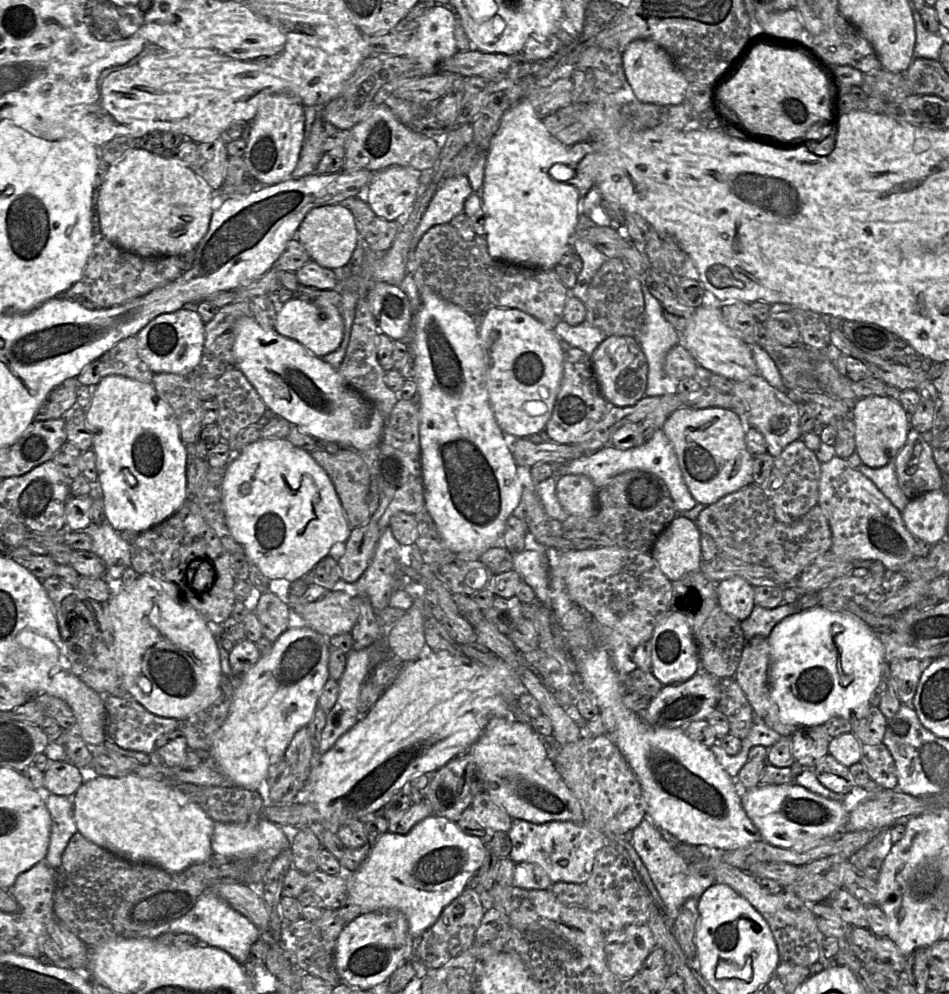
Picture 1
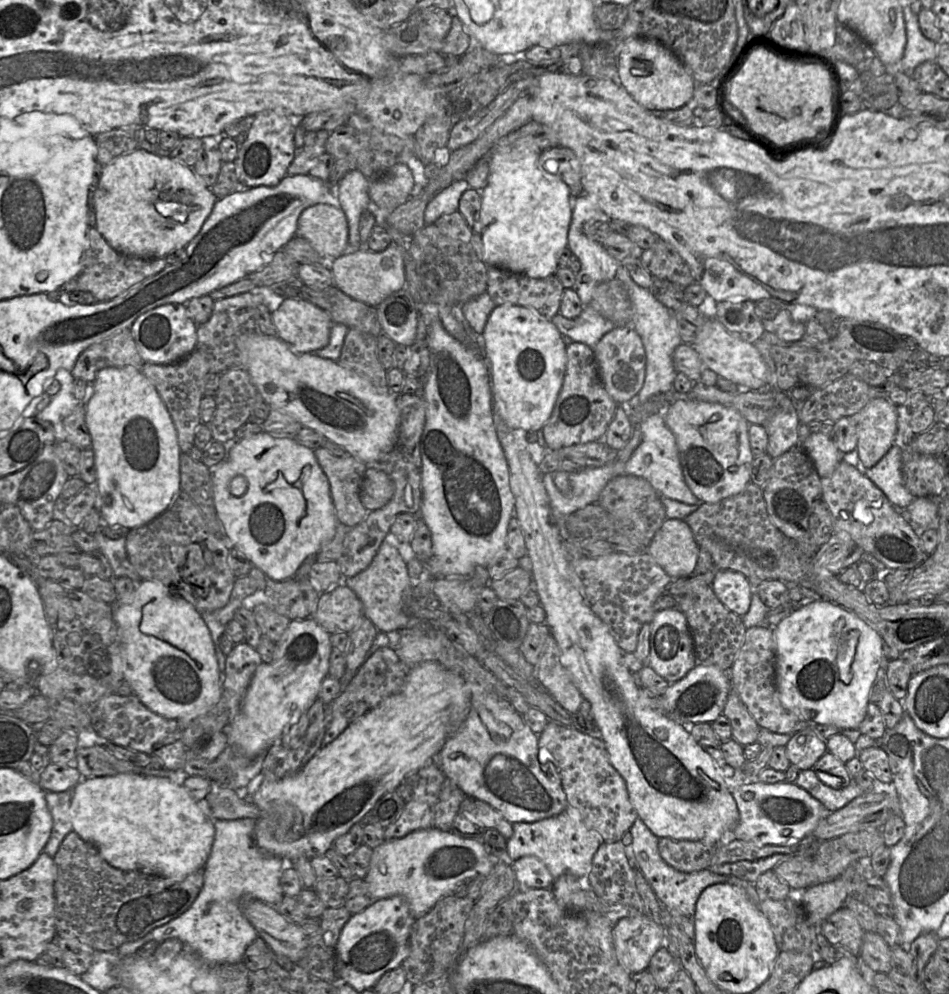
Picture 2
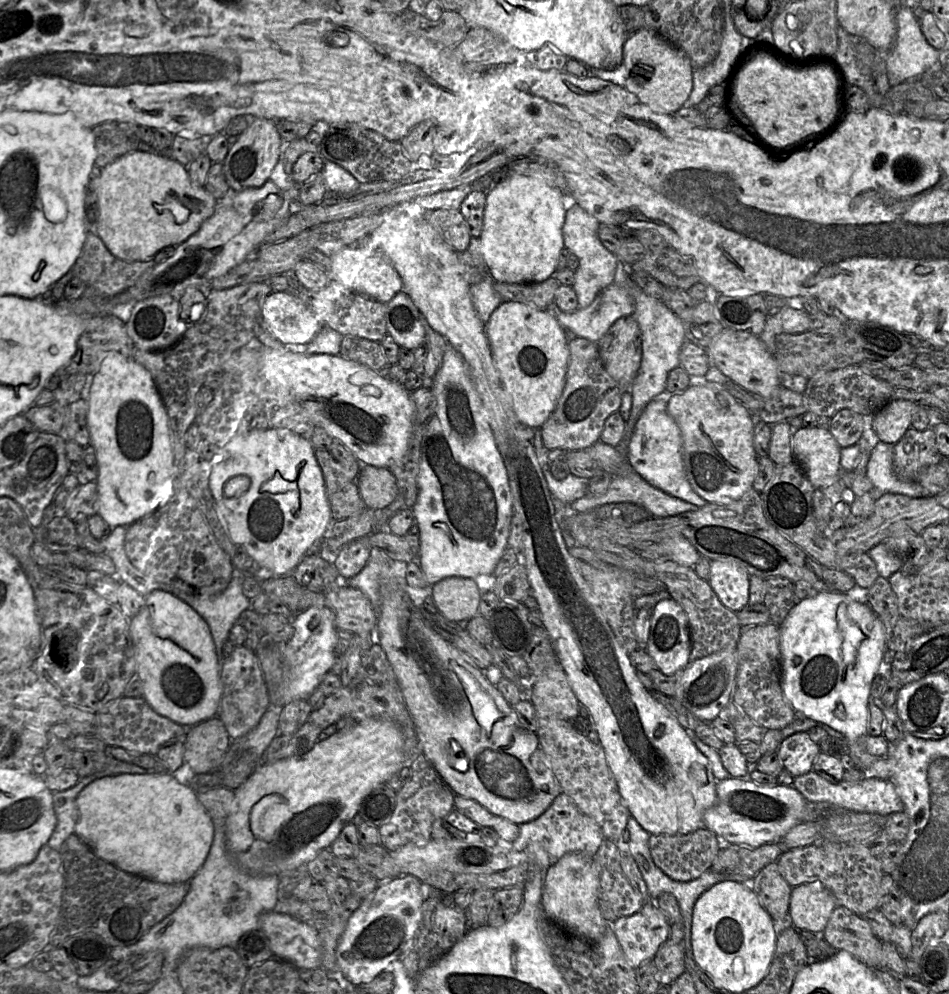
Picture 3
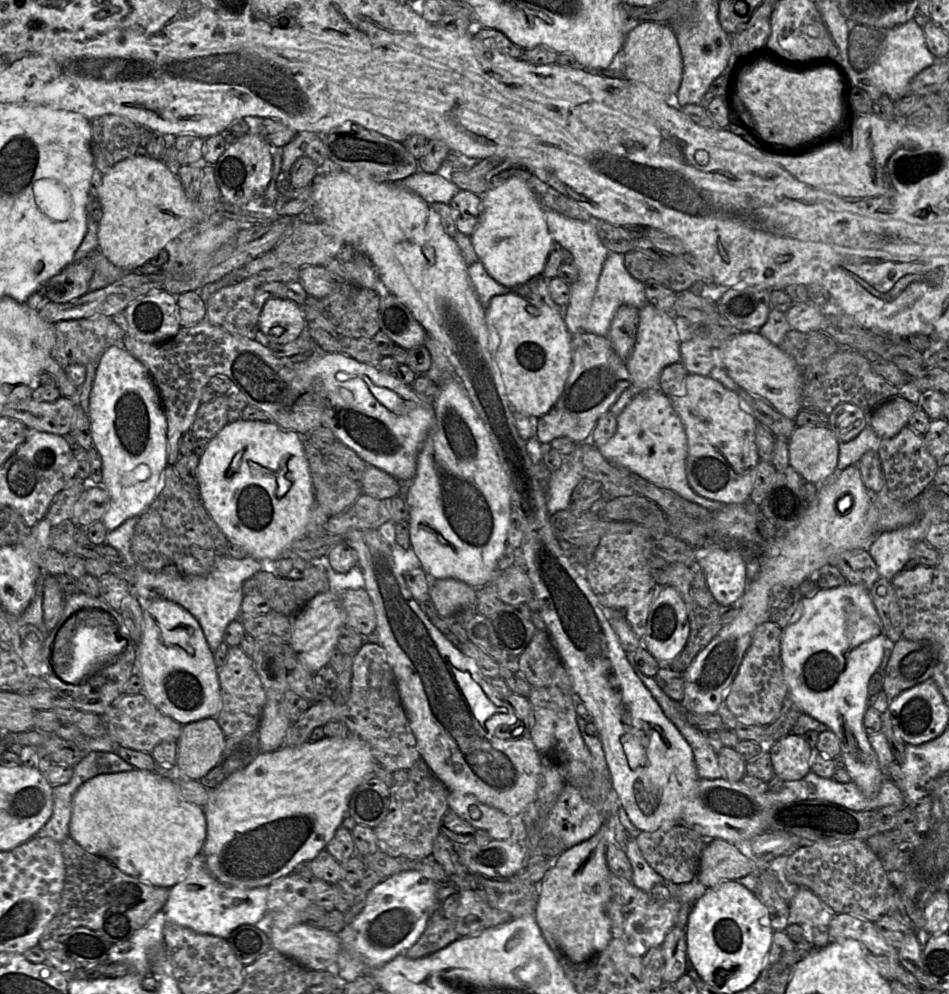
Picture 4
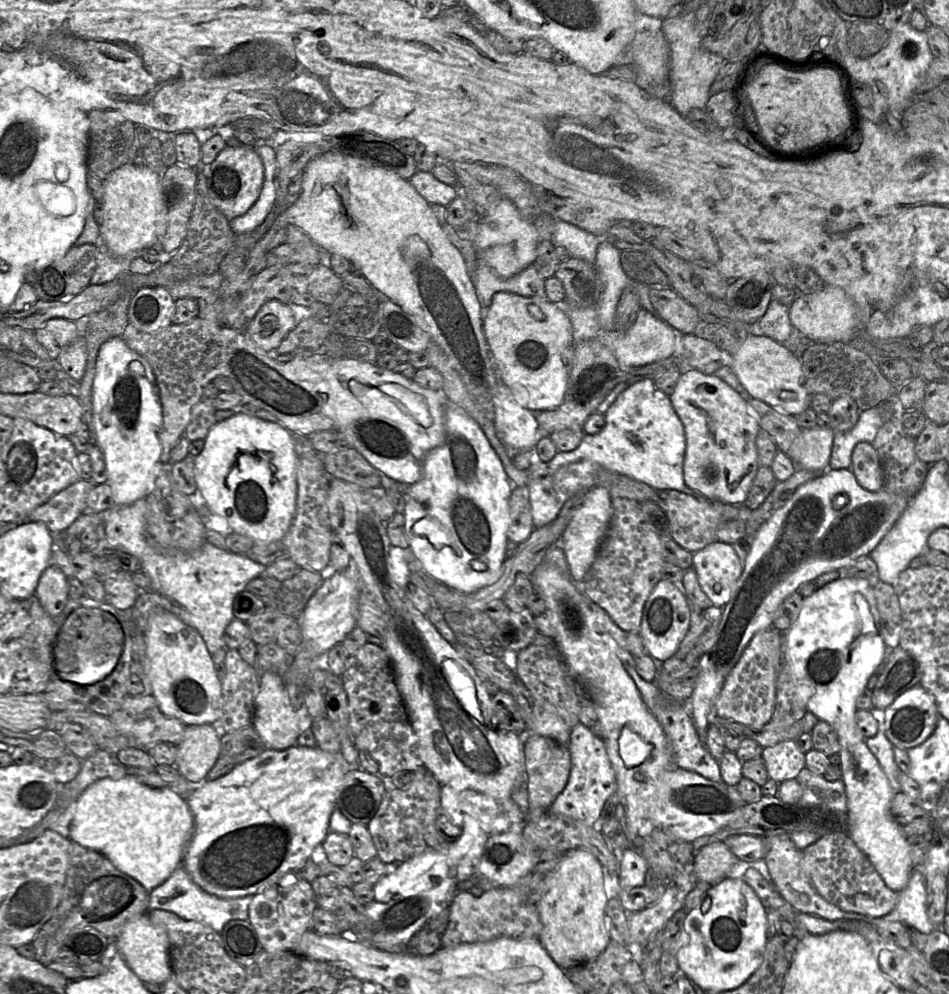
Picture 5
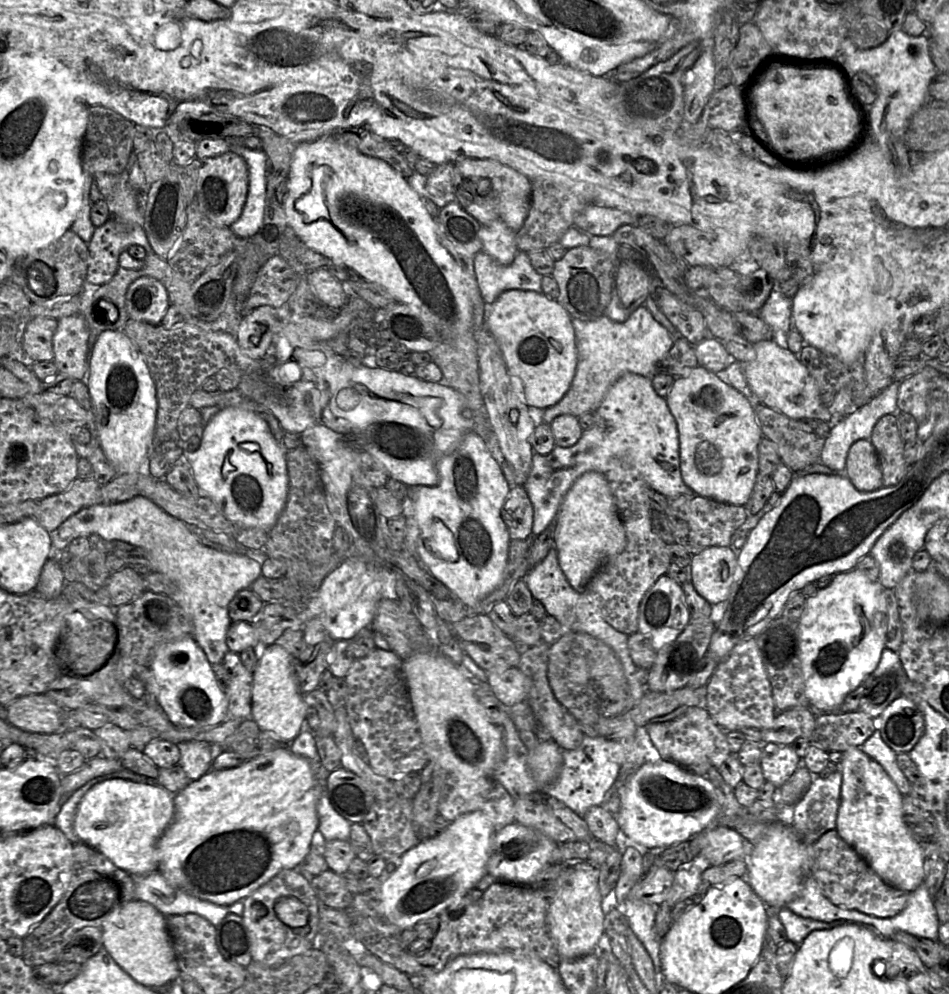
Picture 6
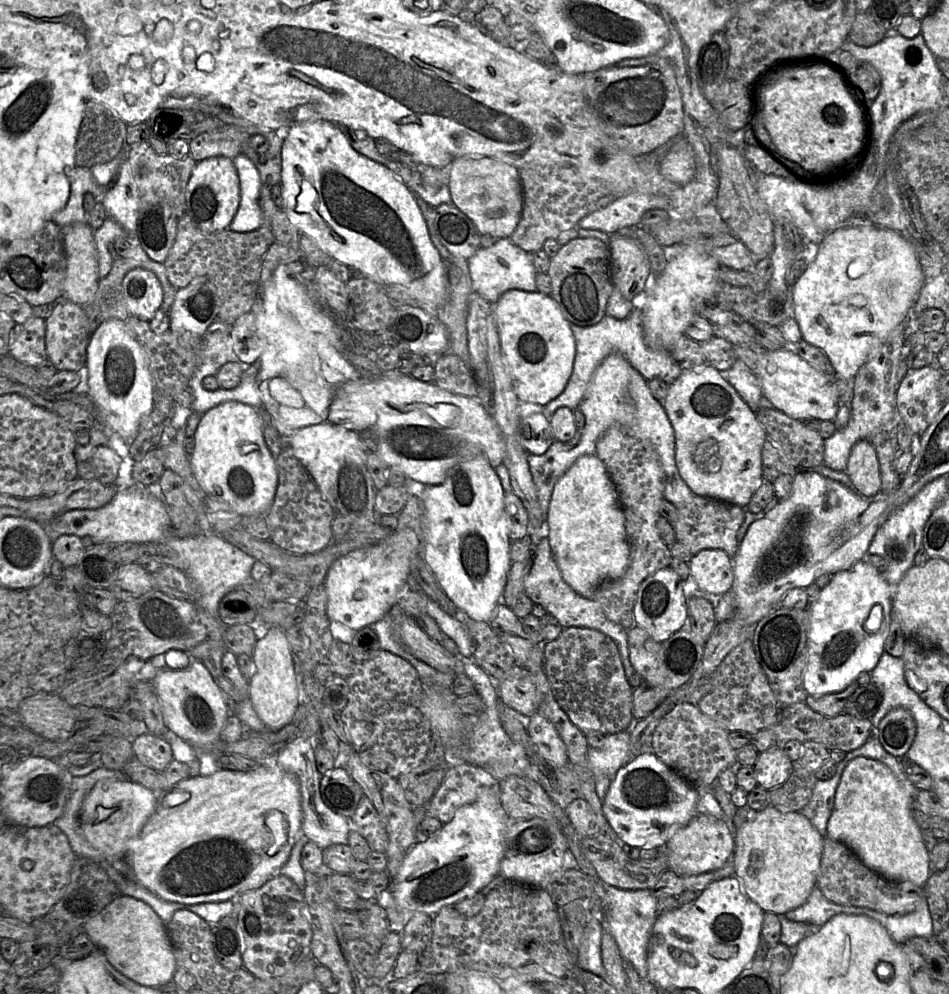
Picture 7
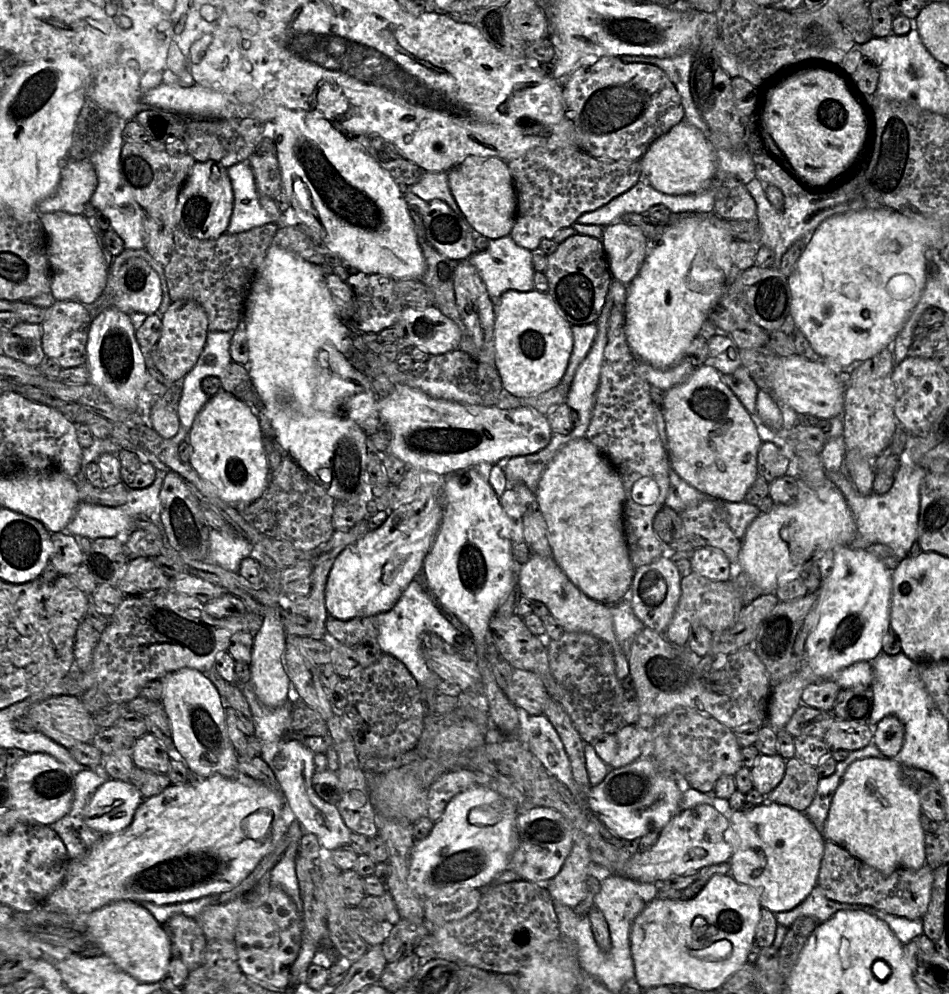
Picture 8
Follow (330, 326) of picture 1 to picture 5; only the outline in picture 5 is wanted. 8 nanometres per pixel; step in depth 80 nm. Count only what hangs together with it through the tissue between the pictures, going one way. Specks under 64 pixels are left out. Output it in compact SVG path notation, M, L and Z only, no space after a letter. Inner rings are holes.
M269 300L261 306L245 334L257 346L268 352L279 346L297 322L298 319L290 305L278 300Z

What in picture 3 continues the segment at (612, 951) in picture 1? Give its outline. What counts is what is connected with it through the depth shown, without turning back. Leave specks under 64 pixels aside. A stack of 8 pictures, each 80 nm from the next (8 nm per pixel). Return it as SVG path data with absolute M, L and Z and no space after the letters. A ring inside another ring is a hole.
M652 899L637 913L618 918L612 927L627 962L637 969L669 939L671 924Z

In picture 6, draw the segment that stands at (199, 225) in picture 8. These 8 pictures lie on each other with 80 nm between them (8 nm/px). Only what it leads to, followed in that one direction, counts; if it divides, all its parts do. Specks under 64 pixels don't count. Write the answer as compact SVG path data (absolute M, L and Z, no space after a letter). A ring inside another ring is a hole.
M233 151L203 161L196 183L196 200L200 209L214 223L228 226L243 211L249 187L249 172L245 160Z

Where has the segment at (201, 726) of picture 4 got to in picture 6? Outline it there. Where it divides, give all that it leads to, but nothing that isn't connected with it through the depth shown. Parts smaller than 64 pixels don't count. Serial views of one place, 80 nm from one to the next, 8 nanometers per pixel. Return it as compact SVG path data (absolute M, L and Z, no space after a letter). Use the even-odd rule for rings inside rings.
M189 741L178 745L180 765L189 781L200 779L211 770L213 758L210 744L199 741Z

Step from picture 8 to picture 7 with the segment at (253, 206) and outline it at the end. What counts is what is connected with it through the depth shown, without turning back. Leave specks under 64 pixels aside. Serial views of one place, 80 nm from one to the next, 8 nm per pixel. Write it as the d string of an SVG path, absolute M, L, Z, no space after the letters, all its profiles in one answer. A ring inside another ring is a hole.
M243 153L233 160L240 182L240 203L228 228L236 232L251 232L262 226L260 176L254 163Z

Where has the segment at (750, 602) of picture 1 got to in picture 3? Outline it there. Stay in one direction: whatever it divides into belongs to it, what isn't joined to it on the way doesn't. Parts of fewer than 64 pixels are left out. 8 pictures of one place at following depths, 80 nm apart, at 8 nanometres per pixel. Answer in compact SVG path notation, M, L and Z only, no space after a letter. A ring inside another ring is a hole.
M711 560L709 584L728 609L739 612L748 605L750 575L741 566L722 560Z

